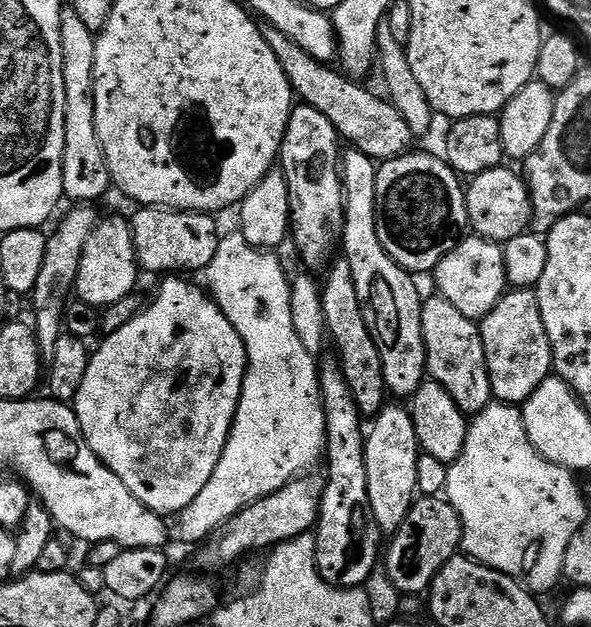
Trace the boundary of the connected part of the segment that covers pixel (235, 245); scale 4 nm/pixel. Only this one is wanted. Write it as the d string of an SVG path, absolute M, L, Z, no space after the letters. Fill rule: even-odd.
M241 233L234 234L223 238L218 245L218 251L214 254L214 260L210 262L209 267L205 268L204 276L210 282L208 286L209 294L215 303L221 307L222 312L226 315L227 321L236 329L236 333L240 333L240 337L246 346L246 376L242 382L242 396L238 402L238 411L234 414L234 425L230 429L230 436L226 442L224 453L220 457L220 461L216 465L216 469L212 473L212 477L208 481L208 485L204 485L204 489L200 489L200 497L196 497L196 501L192 501L192 505L188 505L177 516L178 531L176 527L176 535L182 539L198 539L197 541L205 541L210 538L220 525L224 525L236 513L240 513L248 505L252 505L256 501L260 501L269 495L275 495L276 492L282 491L286 486L295 479L305 476L309 467L319 466L320 460L323 458L326 449L326 417L324 415L324 405L322 404L322 390L320 389L320 381L318 380L319 364L314 364L314 359L310 356L311 349L308 343L297 335L296 325L293 323L292 305L290 304L290 288L291 280L284 273L281 258L277 254L271 253L269 250L258 250L250 247L246 243Z

